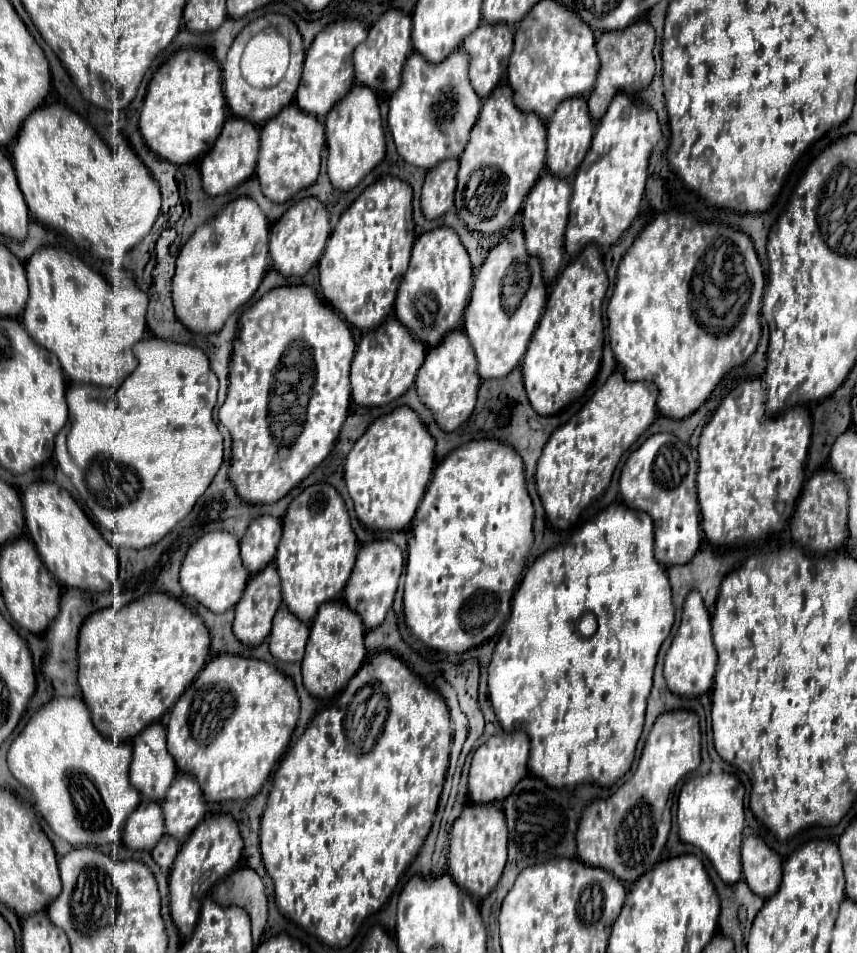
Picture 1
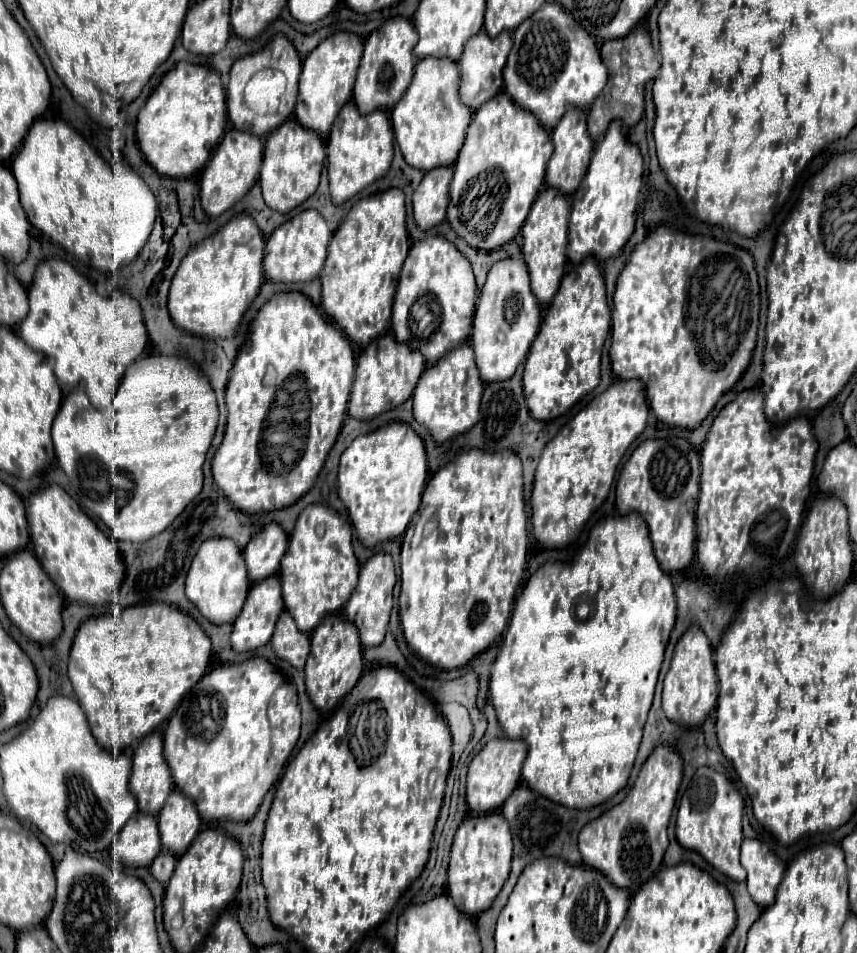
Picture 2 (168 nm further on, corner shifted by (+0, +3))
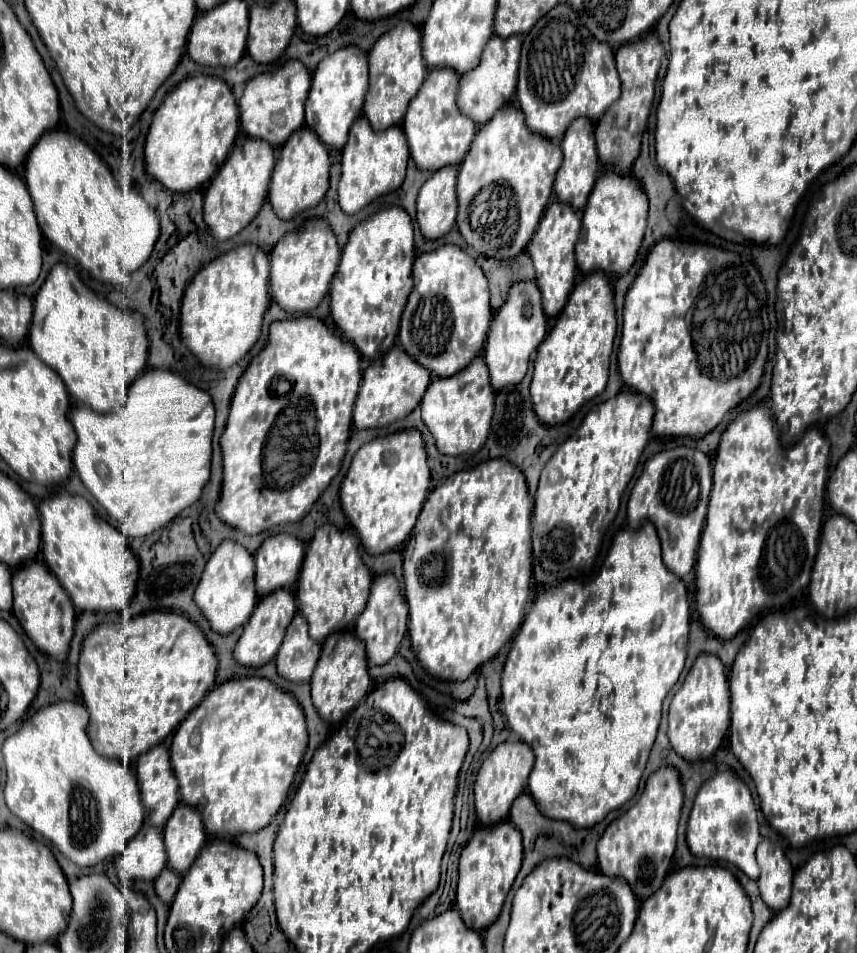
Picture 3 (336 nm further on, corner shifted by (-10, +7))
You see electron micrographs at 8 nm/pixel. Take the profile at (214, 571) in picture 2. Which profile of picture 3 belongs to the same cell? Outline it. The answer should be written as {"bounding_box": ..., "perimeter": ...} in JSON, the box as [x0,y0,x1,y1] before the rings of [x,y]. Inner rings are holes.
{"bounding_box":[194,542,258,634],"perimeter":[[[220,542],[220,546],[212,552],[212,558],[206,562],[204,574],[194,594],[194,602],[202,610],[202,614],[210,620],[212,630],[220,634],[228,634],[234,628],[248,622],[258,602],[256,586],[254,586],[254,562],[252,554],[244,550],[238,542]]]}

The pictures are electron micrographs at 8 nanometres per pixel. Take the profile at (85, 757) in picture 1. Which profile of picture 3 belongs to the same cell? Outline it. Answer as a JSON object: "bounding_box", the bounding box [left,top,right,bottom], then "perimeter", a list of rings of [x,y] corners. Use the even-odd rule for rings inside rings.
{"bounding_box":[2,700,144,868],"perimeter":[[[58,700],[38,710],[2,746],[8,808],[82,868],[118,856],[144,820],[134,770],[96,754],[86,734],[88,720],[86,706]]]}

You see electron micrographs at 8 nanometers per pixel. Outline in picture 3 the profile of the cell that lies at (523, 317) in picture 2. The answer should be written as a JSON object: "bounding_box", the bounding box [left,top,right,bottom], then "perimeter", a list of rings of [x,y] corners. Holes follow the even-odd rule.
{"bounding_box":[484,280,546,390],"perimeter":[[[518,280],[508,288],[508,296],[500,310],[494,314],[488,340],[484,348],[484,360],[490,370],[492,388],[500,390],[510,384],[518,384],[528,370],[530,354],[540,346],[546,334],[546,314],[540,302],[540,290],[534,280]]]}

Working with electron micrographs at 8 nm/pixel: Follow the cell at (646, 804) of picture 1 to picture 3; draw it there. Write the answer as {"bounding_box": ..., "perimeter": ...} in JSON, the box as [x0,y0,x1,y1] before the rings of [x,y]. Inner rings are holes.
{"bounding_box":[598,764,682,900],"perimeter":[[[666,764],[646,780],[640,800],[620,818],[608,824],[598,840],[598,866],[606,876],[622,876],[632,886],[634,894],[644,900],[652,896],[664,882],[672,854],[676,850],[676,830],[682,810],[680,772]]]}

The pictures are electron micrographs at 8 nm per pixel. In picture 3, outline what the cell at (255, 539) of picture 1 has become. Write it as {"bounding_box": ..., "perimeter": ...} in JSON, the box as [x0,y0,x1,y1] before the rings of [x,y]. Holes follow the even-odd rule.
{"bounding_box":[256,534,304,596],"perimeter":[[[290,534],[266,538],[256,558],[256,592],[266,596],[276,588],[292,588],[304,560],[304,542]]]}

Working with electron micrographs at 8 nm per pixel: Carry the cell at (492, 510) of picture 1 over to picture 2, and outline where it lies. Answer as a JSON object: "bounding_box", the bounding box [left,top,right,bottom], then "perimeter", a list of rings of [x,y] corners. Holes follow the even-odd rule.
{"bounding_box":[400,450,528,670],"perimeter":[[[468,450],[458,454],[454,462],[448,462],[444,468],[440,468],[426,484],[426,490],[422,494],[422,504],[418,510],[418,516],[412,524],[410,540],[402,546],[402,560],[400,560],[400,620],[404,638],[410,644],[410,648],[422,656],[428,664],[442,668],[442,670],[454,670],[466,666],[474,656],[488,650],[488,646],[504,632],[508,626],[514,598],[518,592],[518,586],[524,578],[524,566],[526,566],[526,554],[528,554],[528,516],[524,512],[524,488],[522,488],[522,462],[516,454],[510,454],[510,450],[502,450],[498,454],[486,454],[484,450]]]}

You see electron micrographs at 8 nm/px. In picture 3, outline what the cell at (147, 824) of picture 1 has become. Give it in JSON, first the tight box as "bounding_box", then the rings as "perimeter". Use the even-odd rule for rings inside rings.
{"bounding_box":[114,822,168,880],"perimeter":[[[148,822],[142,824],[138,834],[128,842],[126,850],[114,860],[120,880],[156,880],[166,862],[168,856],[164,854],[162,830],[152,830]]]}

